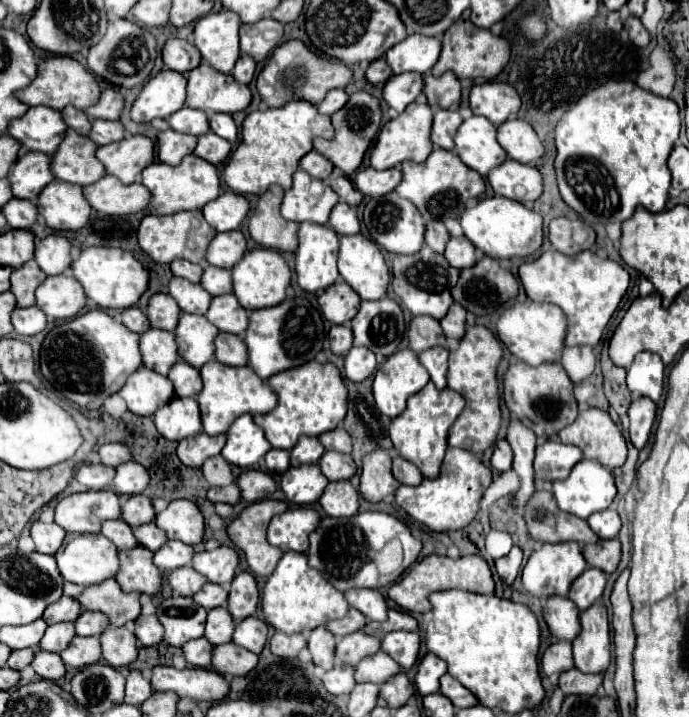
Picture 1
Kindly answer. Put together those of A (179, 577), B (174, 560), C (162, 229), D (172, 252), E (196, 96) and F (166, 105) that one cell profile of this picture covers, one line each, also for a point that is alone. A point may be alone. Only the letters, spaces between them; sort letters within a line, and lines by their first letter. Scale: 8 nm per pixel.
A
B
C D
E
F

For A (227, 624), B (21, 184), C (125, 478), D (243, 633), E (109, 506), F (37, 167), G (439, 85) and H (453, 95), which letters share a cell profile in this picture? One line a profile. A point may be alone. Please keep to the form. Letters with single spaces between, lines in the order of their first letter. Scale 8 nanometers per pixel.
A
B F
C
D
E
G H

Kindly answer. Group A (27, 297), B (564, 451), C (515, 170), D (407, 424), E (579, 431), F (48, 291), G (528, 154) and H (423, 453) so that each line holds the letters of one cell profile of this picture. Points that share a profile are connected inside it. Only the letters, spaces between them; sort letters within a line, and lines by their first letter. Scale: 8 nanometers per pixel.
A
B
C
D H
E
F
G

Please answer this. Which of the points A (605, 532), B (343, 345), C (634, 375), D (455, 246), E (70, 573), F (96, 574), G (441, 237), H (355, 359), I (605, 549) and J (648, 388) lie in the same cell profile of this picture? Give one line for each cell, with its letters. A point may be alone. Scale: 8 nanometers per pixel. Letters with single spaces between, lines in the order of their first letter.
A
B
C J
D
E F
G
H
I

